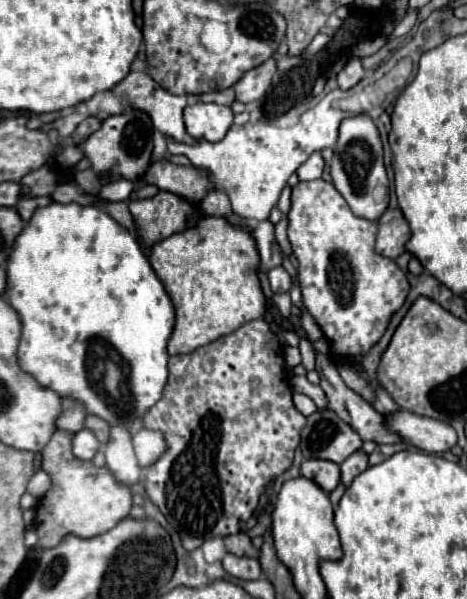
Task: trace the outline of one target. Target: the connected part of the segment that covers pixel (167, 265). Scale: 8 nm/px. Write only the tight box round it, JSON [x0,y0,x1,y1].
[149,216,265,356]

